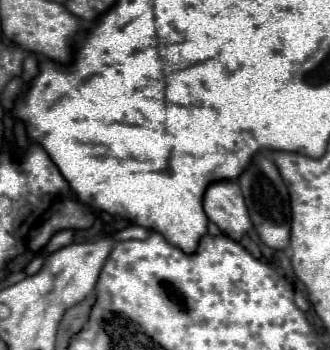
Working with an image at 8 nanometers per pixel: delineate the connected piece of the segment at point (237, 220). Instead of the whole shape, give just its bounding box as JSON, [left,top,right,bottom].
[204,182,252,240]

